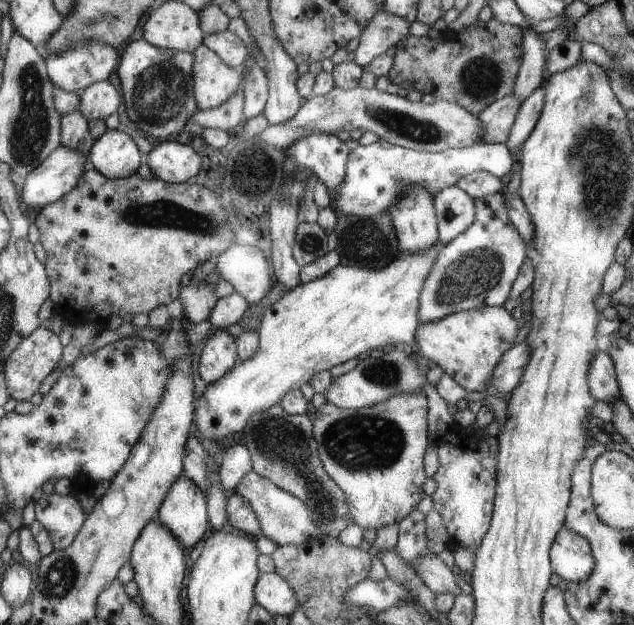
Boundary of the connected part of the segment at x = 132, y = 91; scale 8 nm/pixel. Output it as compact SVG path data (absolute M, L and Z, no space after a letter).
M144 37L128 44L120 57L118 75L127 114L142 135L163 141L189 127L190 119L198 110L195 62L194 53L160 48Z

